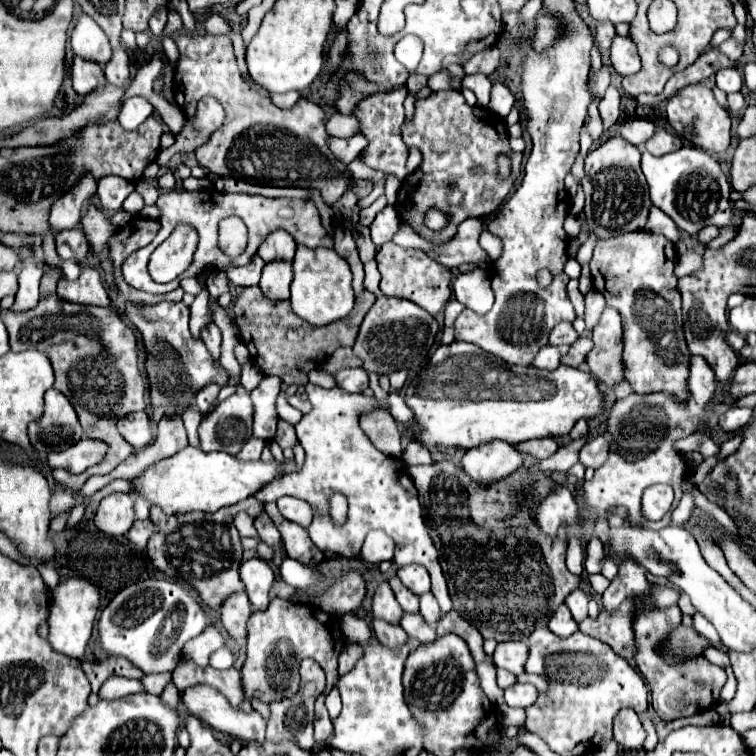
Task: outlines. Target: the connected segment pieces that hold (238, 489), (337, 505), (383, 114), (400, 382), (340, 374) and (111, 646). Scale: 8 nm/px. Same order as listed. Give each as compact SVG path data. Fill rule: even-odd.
M186 446L172 458L160 460L144 470L138 478L132 478L136 492L148 498L152 504L160 506L166 514L186 514L186 512L216 512L226 506L234 506L248 496L254 496L264 484L270 484L278 474L296 472L296 462L242 462L228 452L204 452L200 448Z
M334 494L330 500L330 514L336 524L342 524L346 520L346 510L348 510L346 498L342 494Z
M401 86L394 90L392 94L376 94L364 98L354 114L362 122L360 132L368 138L368 146L364 148L362 160L372 166L374 170L382 170L386 174L394 174L400 180L404 180L410 172L406 170L406 160L408 160L408 147L402 140L401 127L405 121L404 101L408 95L406 86Z
M402 369L390 374L390 385L397 392L400 392L404 387L408 378L408 370Z
M342 368L332 376L336 386L344 388L346 392L364 392L368 388L368 374L364 368Z
M148 578L120 590L104 608L98 622L100 642L108 654L124 656L146 674L172 672L182 646L204 632L208 616L190 588L164 578Z

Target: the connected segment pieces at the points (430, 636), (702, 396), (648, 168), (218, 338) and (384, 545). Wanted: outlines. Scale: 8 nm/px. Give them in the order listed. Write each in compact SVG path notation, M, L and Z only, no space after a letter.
M402 614L402 620L400 620L400 626L406 630L406 634L416 640L416 642L432 642L436 638L436 632L434 628L430 628L424 618L420 618L420 614Z
M700 356L690 358L690 372L688 372L688 390L694 396L696 404L704 408L704 404L714 396L716 380L712 368Z
M684 146L664 156L652 156L650 152L644 150L642 172L646 176L654 206L658 206L666 216L670 216L682 232L696 234L708 224L716 224L718 228L732 226L734 222L730 204L732 186L714 156L692 146Z
M210 324L206 330L202 330L202 340L210 354L218 360L220 358L220 344L222 344L222 332L216 324Z
M372 530L364 540L360 560L366 564L380 564L384 560L392 560L392 554L394 554L394 542L382 530Z

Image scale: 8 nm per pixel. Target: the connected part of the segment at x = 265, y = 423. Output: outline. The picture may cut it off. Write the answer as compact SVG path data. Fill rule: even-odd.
M264 376L260 384L252 390L254 402L254 436L272 440L276 434L276 398L282 390L282 380L274 376Z

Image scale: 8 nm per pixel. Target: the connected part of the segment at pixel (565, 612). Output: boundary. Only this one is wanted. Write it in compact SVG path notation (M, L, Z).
M562 604L562 606L558 606L558 610L552 614L552 618L550 618L550 622L548 622L548 628L550 628L556 636L564 638L564 636L574 634L574 632L578 630L578 624L574 622L568 606Z

